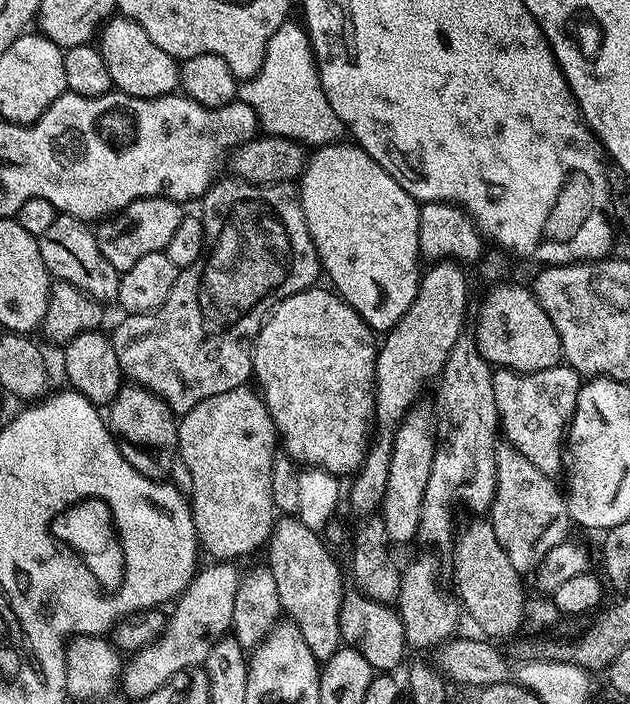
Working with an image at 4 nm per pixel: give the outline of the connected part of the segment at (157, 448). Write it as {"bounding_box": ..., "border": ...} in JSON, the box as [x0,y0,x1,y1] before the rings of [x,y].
{"bounding_box":[106,383,180,481],"border":[[[125,383],[111,404],[107,405],[106,423],[122,458],[126,458],[134,470],[151,480],[163,481],[171,477],[168,475],[172,467],[177,467],[180,451],[176,429],[178,416],[161,396],[154,395],[149,388],[142,388],[138,384]]]}

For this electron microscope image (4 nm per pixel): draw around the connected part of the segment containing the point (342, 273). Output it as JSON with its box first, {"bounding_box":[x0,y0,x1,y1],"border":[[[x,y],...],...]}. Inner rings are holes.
{"bounding_box":[298,142,421,334],"border":[[[337,142],[335,144],[322,144],[315,149],[316,152],[307,157],[303,172],[298,177],[298,195],[300,198],[300,209],[306,218],[306,226],[310,238],[316,247],[316,253],[320,259],[320,266],[325,277],[332,279],[331,287],[336,295],[342,297],[349,306],[355,310],[361,318],[366,321],[368,327],[373,333],[384,334],[388,329],[400,321],[402,314],[406,314],[406,310],[410,306],[410,302],[414,302],[414,298],[420,289],[421,269],[418,268],[417,261],[420,260],[419,242],[418,242],[418,218],[420,217],[420,204],[413,200],[410,194],[406,194],[406,190],[402,190],[402,186],[398,186],[398,182],[394,182],[394,178],[390,178],[390,174],[386,174],[386,170],[382,170],[382,166],[378,166],[378,162],[374,162],[374,158],[370,158],[370,154],[366,154],[355,142]]]}

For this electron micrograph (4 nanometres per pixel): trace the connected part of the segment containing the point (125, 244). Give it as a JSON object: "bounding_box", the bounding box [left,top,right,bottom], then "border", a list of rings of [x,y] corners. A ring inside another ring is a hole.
{"bounding_box":[94,195,182,272],"border":[[[163,195],[147,196],[145,200],[135,200],[127,204],[120,212],[101,219],[94,231],[98,250],[114,266],[117,272],[130,270],[138,258],[151,252],[162,252],[167,249],[174,230],[178,230],[178,222],[182,215],[181,205],[174,200],[165,200]]]}

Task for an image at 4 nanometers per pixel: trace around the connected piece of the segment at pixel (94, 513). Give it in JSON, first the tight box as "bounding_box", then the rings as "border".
{"bounding_box":[52,497,124,592],"border":[[[88,497],[68,505],[52,520],[52,536],[80,556],[103,591],[114,592],[124,580],[124,547],[115,527],[110,524],[112,510],[104,500]]]}

